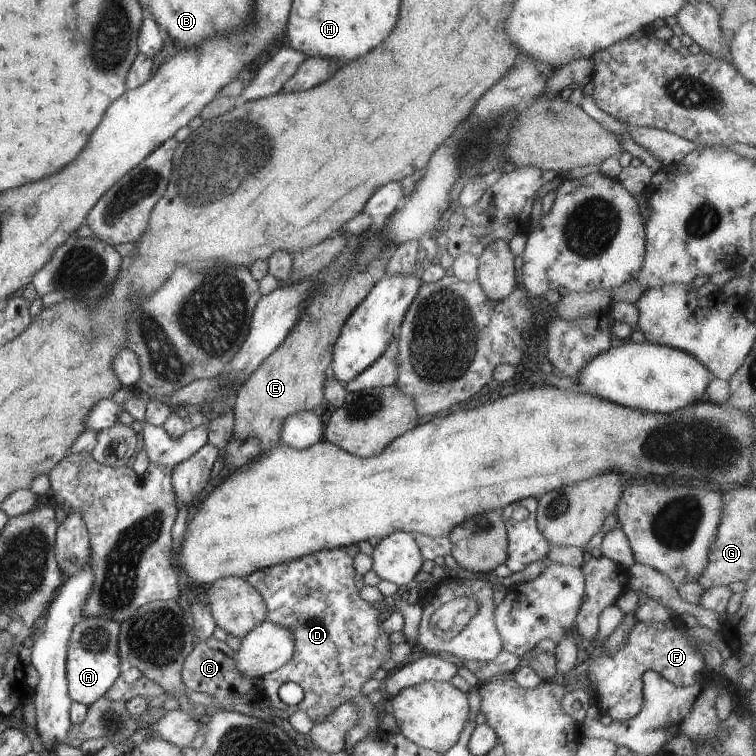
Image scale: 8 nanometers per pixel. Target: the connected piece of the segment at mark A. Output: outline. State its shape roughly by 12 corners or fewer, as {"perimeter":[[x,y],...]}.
{"perimeter":[[79,618],[67,640],[69,722],[121,674],[120,624]]}

